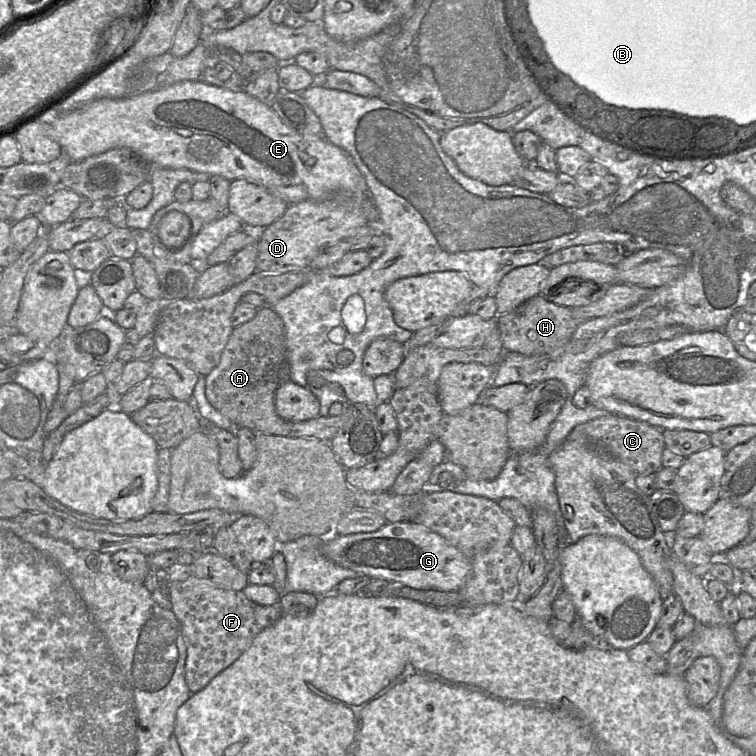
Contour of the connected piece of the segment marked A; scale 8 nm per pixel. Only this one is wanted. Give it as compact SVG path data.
M265 305L258 309L252 320L233 329L219 364L205 377L206 398L213 408L233 423L234 427L245 427L257 434L317 438L330 442L347 423L347 415L350 417L351 404L348 404L343 412L337 416L318 416L301 422L290 422L282 419L276 412L275 394L282 382L285 364L287 364L287 347L284 322L273 307Z

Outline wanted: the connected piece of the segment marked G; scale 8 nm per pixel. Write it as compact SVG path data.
M387 522L373 532L325 537L322 551L336 564L370 578L400 582L415 589L459 592L472 569L472 561L436 532L417 522Z

